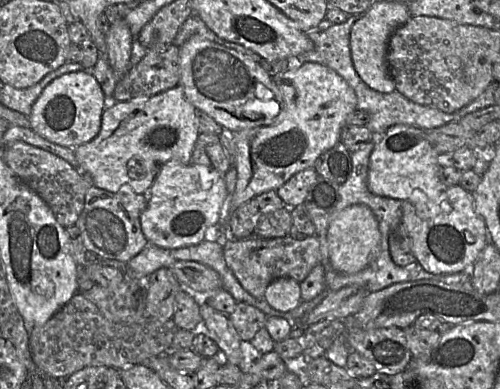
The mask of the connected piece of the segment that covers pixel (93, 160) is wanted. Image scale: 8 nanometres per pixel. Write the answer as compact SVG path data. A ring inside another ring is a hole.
M180 84L141 99L117 102L112 97L102 114L99 134L93 140L75 148L78 168L88 174L98 188L110 192L133 190L147 196L163 164L169 160L177 160L182 164L192 163L192 152L199 133L196 108L188 101Z

